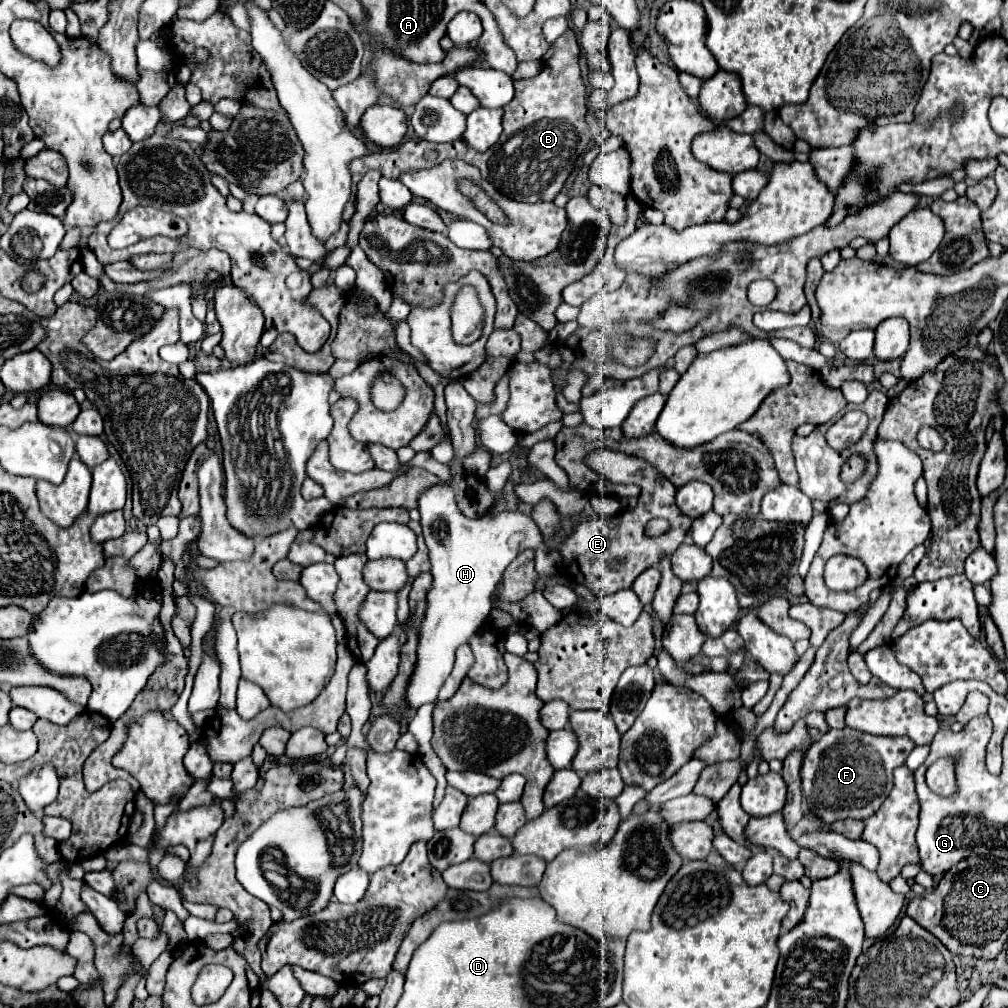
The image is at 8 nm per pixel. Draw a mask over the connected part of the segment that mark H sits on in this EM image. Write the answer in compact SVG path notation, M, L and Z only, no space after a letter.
M452 478L424 490L418 498L418 510L422 516L420 524L424 540L430 550L434 582L428 594L428 610L420 626L416 670L406 690L406 700L412 710L436 700L444 678L452 672L456 648L476 634L476 630L488 620L492 610L490 596L500 582L504 568L520 554L522 546L534 548L535 569L539 575L535 591L543 592L545 580L557 571L562 562L558 550L544 544L540 528L530 516L520 512L500 512L474 520L466 518L456 504Z

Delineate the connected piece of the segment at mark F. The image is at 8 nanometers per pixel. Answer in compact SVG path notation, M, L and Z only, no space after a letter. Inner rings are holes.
M852 728L826 732L804 756L804 806L824 822L836 822L844 818L870 818L886 800L892 788L892 770L906 764L912 748L914 746L910 738L876 738L870 734L860 734L860 730ZM872 750L876 750L878 756L872 756Z

